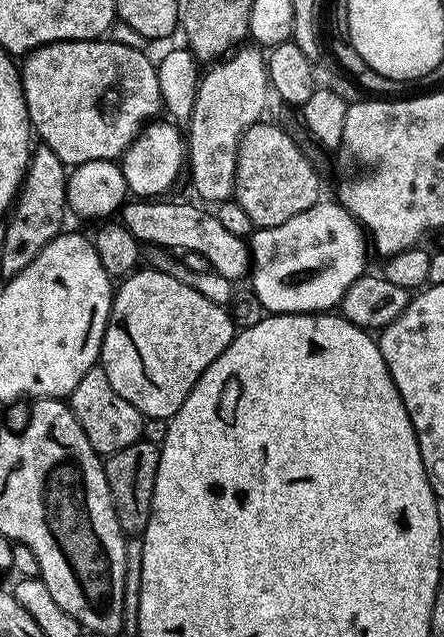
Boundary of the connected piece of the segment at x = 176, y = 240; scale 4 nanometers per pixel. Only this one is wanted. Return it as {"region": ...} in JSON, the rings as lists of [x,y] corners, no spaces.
{"region":[[[130,200],[120,211],[120,220],[139,243],[154,242],[157,247],[170,252],[189,252],[206,258],[209,269],[224,276],[233,284],[238,284],[242,277],[252,270],[252,250],[247,239],[232,236],[232,232],[220,225],[217,213],[210,214],[201,205],[193,206],[190,202],[162,202],[166,200]]]}

